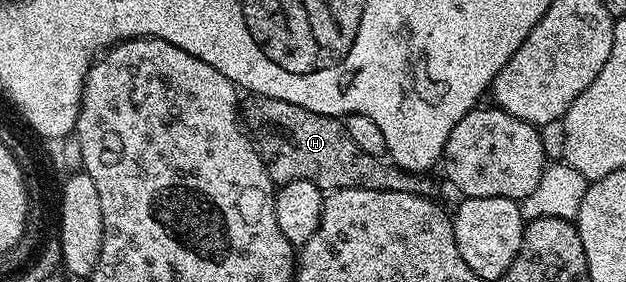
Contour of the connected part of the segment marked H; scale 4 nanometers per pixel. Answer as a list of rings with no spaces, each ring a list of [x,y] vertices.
[[[251,96],[242,103],[241,122],[246,133],[257,143],[259,155],[267,165],[272,183],[309,180],[316,182],[324,192],[396,190],[424,196],[432,193],[431,182],[422,173],[400,170],[390,161],[369,156],[369,152],[361,152],[361,148],[353,144],[342,121],[330,114],[309,112],[285,100]]]

